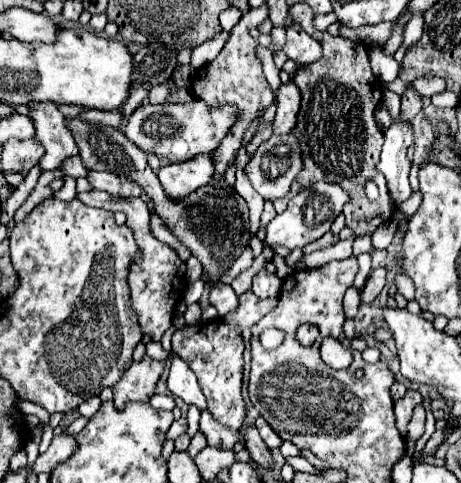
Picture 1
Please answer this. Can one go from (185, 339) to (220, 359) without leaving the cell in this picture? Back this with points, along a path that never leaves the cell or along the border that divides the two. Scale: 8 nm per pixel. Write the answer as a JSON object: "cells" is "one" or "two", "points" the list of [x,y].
{"cells":"one","points":[[202,353]]}

